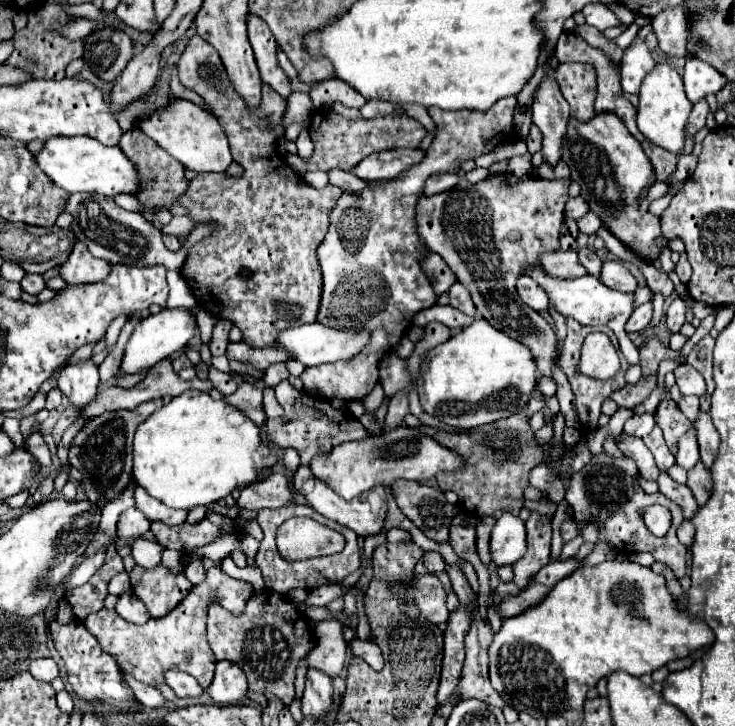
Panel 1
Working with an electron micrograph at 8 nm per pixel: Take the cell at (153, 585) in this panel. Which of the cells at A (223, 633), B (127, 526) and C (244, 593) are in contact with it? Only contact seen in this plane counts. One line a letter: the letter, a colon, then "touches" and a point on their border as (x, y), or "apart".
A: apart
B: apart
C: touches (175, 606)

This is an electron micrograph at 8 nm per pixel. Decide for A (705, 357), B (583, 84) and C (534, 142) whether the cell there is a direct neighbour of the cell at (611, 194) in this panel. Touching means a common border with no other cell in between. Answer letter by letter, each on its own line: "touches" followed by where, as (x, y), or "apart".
A: apart
B: touches (583, 121)
C: apart

